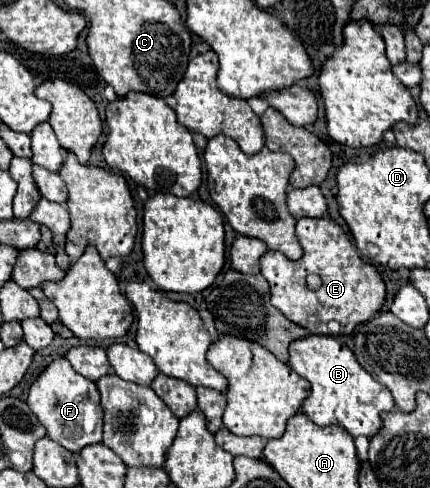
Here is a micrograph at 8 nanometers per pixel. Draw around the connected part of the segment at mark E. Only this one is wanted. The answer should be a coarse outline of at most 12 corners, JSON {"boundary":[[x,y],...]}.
{"boundary":[[301,218],[301,260],[261,258],[271,304],[353,334],[385,282],[333,220]]}

